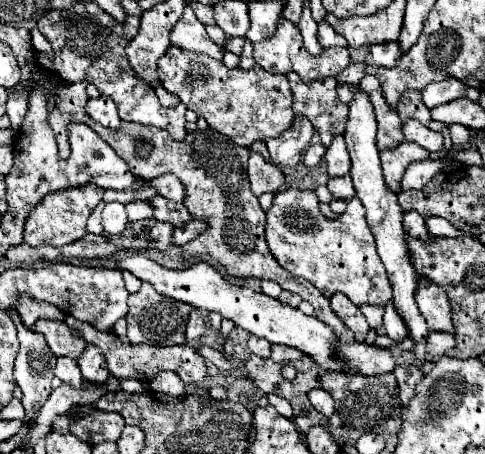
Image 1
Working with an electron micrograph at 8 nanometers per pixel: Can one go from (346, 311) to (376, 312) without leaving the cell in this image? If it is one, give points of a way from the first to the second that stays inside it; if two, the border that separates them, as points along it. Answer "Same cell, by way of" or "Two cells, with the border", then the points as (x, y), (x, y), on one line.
Two cells, with the border (360, 307), (360, 310), (362, 311), (362, 314), (364, 314), (364, 316), (366, 317), (366, 320), (368, 321), (368, 324), (370, 325), (371, 329)

